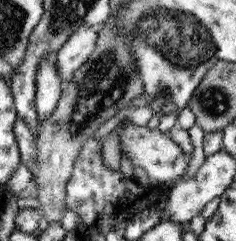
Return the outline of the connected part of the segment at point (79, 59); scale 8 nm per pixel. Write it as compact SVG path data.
M87 24L74 31L63 47L55 54L55 67L61 83L69 83L77 68L89 60L91 53L96 49L98 31Z

